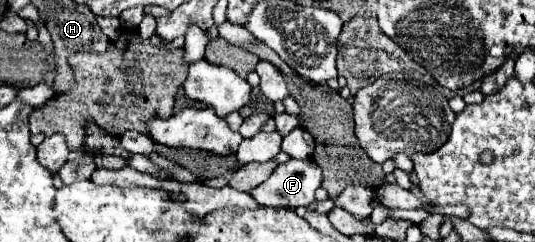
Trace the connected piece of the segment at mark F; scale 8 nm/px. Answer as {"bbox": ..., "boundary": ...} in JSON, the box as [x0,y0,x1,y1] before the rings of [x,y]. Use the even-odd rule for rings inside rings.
{"bbox":[252,160,322,208],"boundary":[[[288,160],[260,186],[252,188],[252,196],[260,206],[300,208],[314,202],[314,192],[322,184],[322,168],[312,160]]]}

